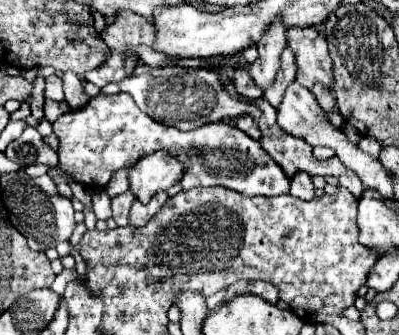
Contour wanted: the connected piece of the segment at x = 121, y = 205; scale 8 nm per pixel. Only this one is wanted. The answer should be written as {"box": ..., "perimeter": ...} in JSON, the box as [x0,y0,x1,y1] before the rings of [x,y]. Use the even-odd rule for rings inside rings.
{"box":[111,190,135,226],"perimeter":[[[131,190],[119,194],[119,196],[115,196],[115,198],[111,200],[113,220],[117,222],[117,226],[127,226],[127,222],[129,222],[129,208],[131,208],[133,200],[135,200],[135,196],[131,194]]]}

